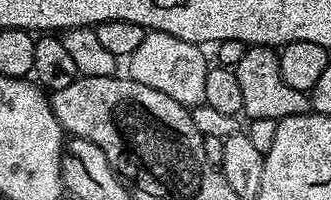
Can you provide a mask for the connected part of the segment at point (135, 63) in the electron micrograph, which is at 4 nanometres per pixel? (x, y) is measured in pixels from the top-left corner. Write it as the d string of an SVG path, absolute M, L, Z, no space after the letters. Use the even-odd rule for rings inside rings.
M146 31L143 42L139 44L135 54L127 57L129 64L128 75L135 82L143 82L143 86L151 86L151 90L159 90L159 94L167 94L167 98L175 98L175 102L184 104L186 108L192 110L198 104L205 103L204 90L206 89L207 74L210 70L210 61L205 61L205 56L200 47L191 42L183 42L183 38L175 38L171 34L162 32Z

